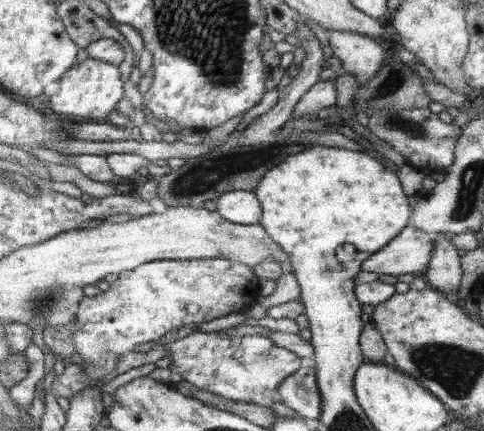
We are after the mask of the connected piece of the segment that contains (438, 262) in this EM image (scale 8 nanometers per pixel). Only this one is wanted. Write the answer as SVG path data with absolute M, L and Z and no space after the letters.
M438 234L435 253L426 271L429 287L442 292L453 301L458 301L464 278L463 257L450 239Z

